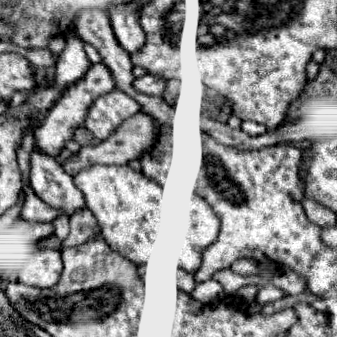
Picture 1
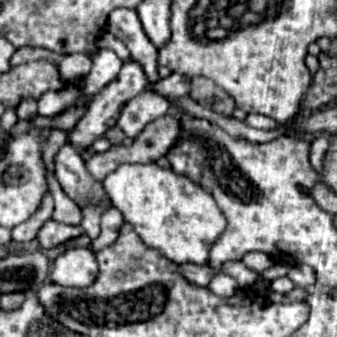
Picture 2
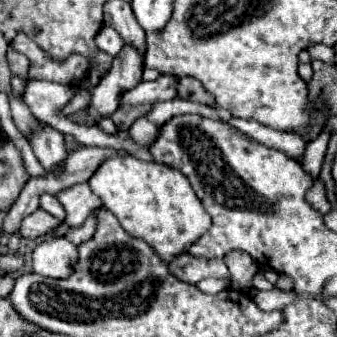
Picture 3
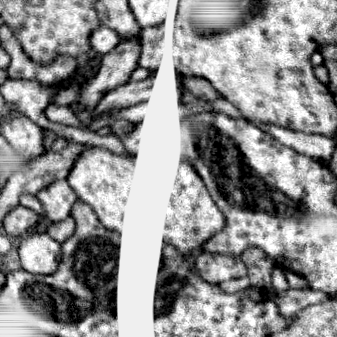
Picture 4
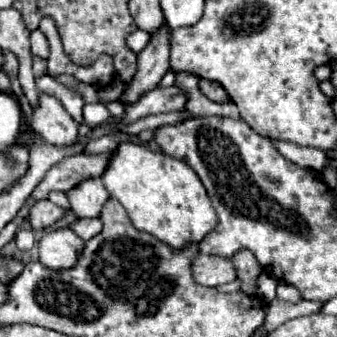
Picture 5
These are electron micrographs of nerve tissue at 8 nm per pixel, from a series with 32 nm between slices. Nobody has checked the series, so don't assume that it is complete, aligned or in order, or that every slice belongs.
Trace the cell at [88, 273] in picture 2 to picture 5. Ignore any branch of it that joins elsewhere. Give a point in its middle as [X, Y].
[58, 250]

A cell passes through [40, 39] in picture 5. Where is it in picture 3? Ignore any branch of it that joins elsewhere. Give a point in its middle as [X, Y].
[19, 64]

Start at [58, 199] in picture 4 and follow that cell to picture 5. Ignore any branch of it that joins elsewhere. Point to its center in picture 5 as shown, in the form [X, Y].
[87, 200]

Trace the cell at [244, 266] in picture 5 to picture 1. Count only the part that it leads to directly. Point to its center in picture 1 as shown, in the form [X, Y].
[243, 267]

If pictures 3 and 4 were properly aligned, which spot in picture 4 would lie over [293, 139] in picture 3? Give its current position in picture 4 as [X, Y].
[318, 141]

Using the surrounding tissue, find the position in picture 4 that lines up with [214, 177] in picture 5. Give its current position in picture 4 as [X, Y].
[213, 171]

